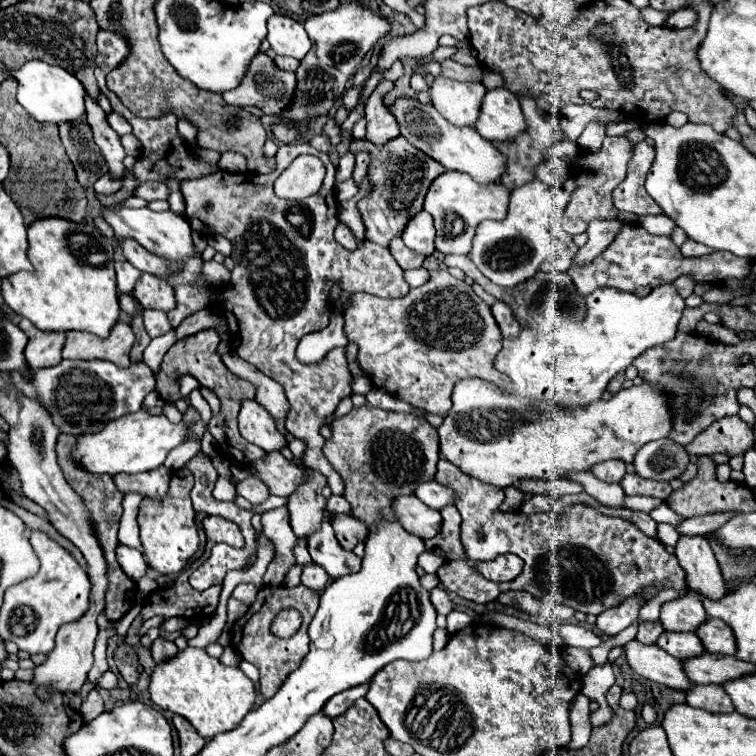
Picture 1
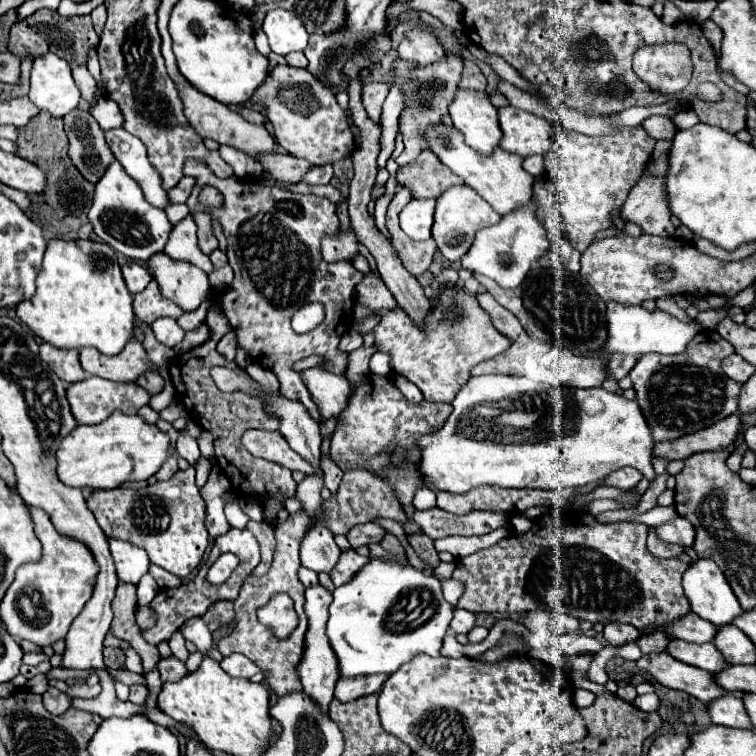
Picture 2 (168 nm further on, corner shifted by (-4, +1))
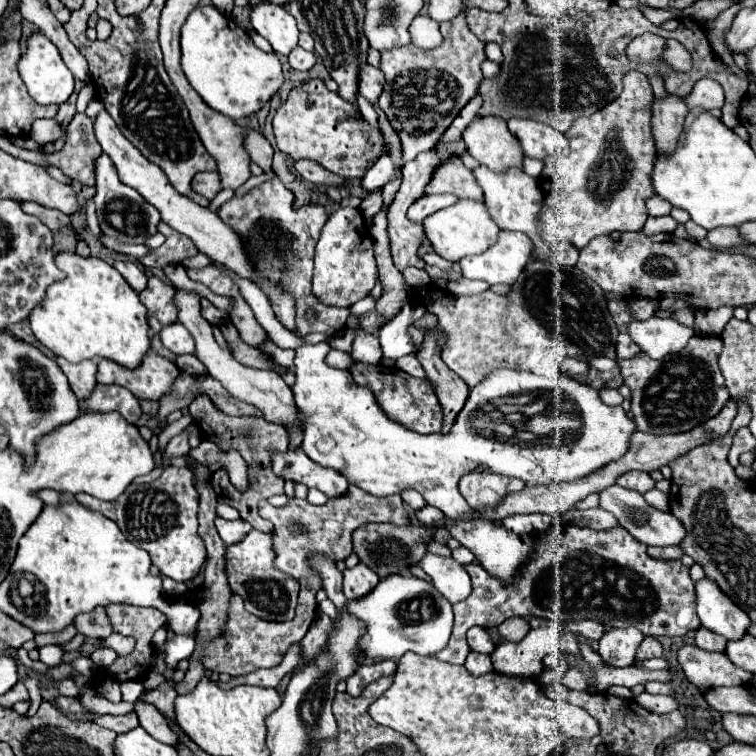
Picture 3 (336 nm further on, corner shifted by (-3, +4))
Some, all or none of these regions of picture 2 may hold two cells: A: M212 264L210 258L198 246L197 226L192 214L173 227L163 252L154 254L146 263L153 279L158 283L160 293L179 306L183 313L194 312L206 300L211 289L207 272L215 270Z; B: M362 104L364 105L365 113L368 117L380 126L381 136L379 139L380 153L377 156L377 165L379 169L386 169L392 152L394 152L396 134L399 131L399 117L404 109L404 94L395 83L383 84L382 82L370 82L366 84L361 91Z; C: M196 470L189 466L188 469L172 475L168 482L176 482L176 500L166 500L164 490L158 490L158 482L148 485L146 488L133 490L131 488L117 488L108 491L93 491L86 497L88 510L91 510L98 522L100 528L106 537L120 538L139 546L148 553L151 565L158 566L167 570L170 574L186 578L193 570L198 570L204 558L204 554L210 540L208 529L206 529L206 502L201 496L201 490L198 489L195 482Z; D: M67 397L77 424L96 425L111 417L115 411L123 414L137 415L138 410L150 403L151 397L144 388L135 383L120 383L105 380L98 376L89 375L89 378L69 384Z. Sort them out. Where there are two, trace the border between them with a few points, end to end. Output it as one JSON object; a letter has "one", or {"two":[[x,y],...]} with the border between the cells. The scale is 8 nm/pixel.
{"A":{"two":[[163,250],[169,257],[191,262],[206,272]]},"B":{"two":[[390,85],[381,105],[379,124]]},"C":"one","D":"one"}

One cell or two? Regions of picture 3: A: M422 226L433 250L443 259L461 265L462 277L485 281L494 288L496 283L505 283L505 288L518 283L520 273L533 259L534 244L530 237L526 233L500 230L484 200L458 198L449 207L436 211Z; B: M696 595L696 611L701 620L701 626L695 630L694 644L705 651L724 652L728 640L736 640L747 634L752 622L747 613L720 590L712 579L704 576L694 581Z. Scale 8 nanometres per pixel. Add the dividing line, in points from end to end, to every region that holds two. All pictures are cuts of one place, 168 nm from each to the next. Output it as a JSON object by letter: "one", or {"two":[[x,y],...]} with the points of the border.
{"A":{"two":[[499,229],[495,241],[484,250],[463,255],[457,261]]},"B":{"two":[[701,626],[714,630],[728,639]]}}

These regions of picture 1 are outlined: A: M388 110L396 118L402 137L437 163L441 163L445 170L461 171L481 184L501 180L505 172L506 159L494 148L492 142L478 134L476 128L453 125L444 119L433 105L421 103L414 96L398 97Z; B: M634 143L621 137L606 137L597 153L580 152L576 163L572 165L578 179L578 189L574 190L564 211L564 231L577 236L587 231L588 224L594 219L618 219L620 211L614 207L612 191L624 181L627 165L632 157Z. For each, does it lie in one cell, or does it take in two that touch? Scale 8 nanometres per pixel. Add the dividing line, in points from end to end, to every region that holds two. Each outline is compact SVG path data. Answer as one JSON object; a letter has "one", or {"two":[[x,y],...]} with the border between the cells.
{"A":"one","B":"one"}

